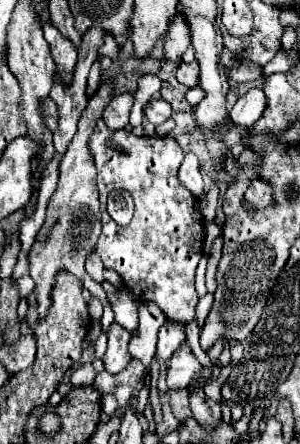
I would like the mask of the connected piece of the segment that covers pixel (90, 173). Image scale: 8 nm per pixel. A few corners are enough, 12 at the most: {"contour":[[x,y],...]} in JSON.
{"contour":[[102,83],[60,161],[58,187],[28,253],[38,317],[60,271],[84,277],[102,235],[88,137]]}

